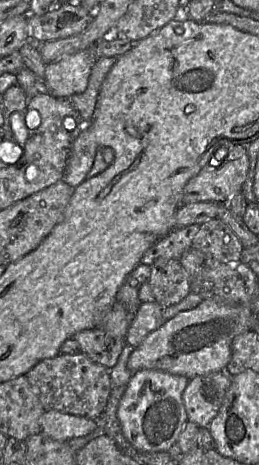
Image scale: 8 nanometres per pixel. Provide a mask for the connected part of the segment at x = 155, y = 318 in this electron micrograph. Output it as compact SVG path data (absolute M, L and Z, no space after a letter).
M156 301L141 303L130 324L125 342L134 348L142 343L146 336L158 329L164 322L163 308Z

